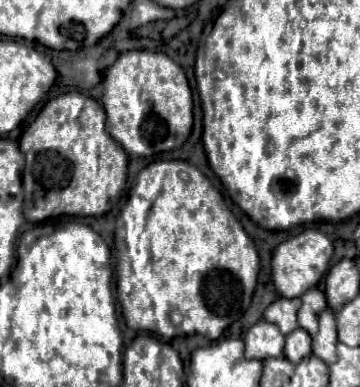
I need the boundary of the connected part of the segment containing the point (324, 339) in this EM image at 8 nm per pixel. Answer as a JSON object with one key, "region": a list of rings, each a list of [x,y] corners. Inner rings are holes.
{"region":[[[324,309],[320,313],[320,331],[314,337],[312,353],[330,365],[336,361],[336,343],[338,343],[338,337],[336,337],[334,313],[330,309]]]}

